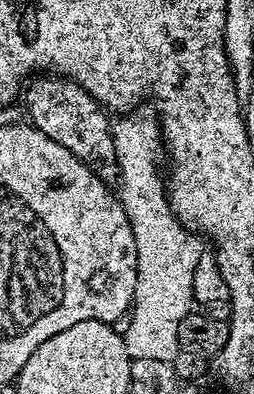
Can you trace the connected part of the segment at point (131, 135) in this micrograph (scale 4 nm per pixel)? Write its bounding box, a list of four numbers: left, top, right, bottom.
[113,106,230,361]

